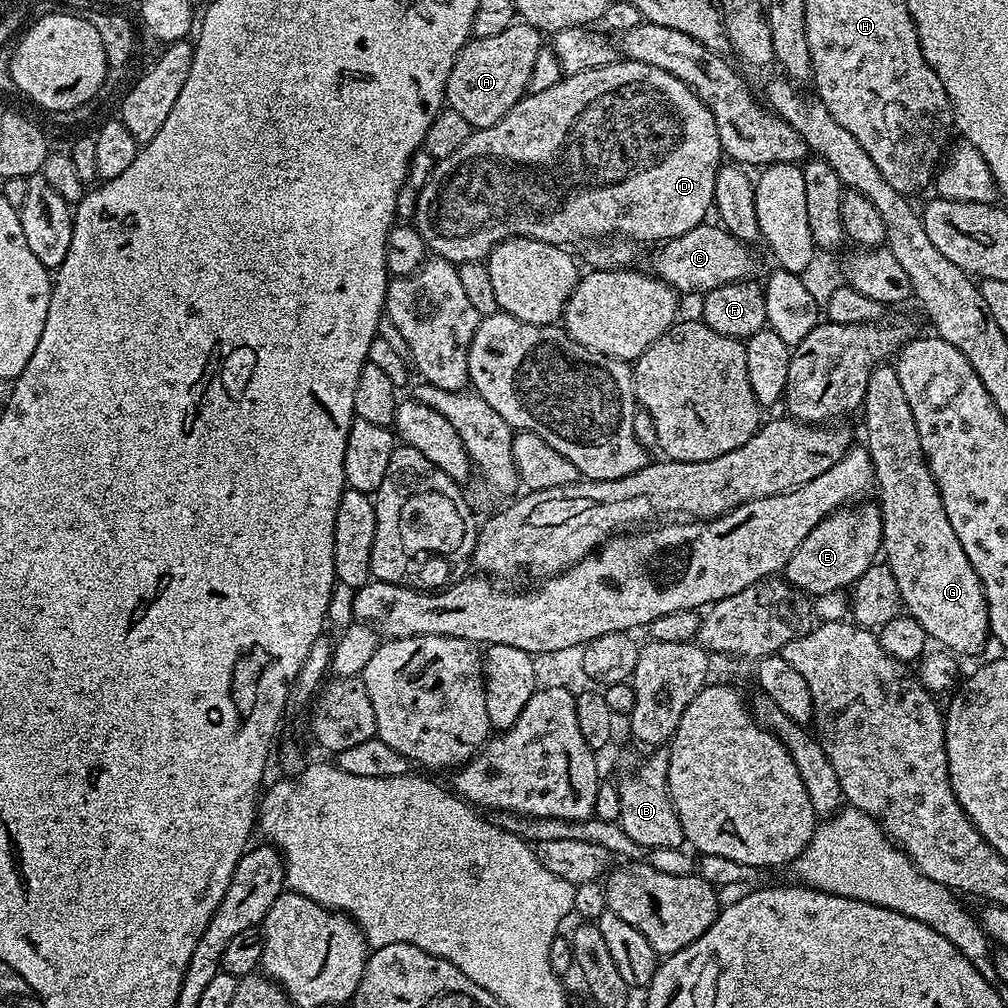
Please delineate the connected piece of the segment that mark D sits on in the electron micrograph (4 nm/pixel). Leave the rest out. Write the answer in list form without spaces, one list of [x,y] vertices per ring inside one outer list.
[[[620,58],[614,64],[587,68],[582,70],[582,74],[564,76],[554,86],[550,86],[550,90],[528,92],[504,117],[494,122],[494,126],[475,129],[472,136],[466,138],[466,142],[462,142],[458,150],[454,150],[454,154],[436,161],[426,186],[418,189],[414,227],[424,240],[429,253],[457,266],[475,260],[487,261],[494,249],[512,236],[525,236],[538,242],[561,246],[573,246],[572,244],[578,243],[579,240],[595,242],[601,238],[663,242],[678,238],[709,219],[710,209],[716,198],[716,176],[721,167],[722,149],[714,114],[710,114],[710,110],[698,98],[695,90],[686,86],[686,82],[682,82],[674,74],[658,70],[658,66],[646,66],[646,62]]]

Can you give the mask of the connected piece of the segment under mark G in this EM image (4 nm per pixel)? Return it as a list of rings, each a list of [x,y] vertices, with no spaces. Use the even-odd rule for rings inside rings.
[[[891,363],[878,365],[870,374],[862,405],[863,412],[864,436],[868,439],[866,447],[872,459],[872,469],[876,472],[875,487],[878,492],[880,488],[878,507],[882,518],[882,556],[894,574],[894,582],[898,582],[903,611],[914,617],[918,626],[926,630],[929,641],[936,643],[937,640],[941,649],[960,658],[979,657],[990,637],[984,587],[980,584],[974,566],[970,566],[970,558],[966,558],[966,550],[962,550],[962,542],[958,542],[958,534],[954,534],[954,526],[950,526],[950,518],[946,518],[940,491],[934,482],[932,471],[928,469],[928,458],[922,450],[910,402],[906,402],[902,382],[898,382],[898,374]]]

